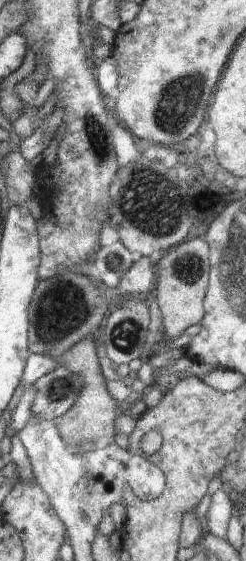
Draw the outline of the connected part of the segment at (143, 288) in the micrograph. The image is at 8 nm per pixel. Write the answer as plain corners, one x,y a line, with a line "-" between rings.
141,256
138,261
120,278
117,288
121,291
121,296
138,295
138,293
149,294
154,290
156,273
154,263
149,257

